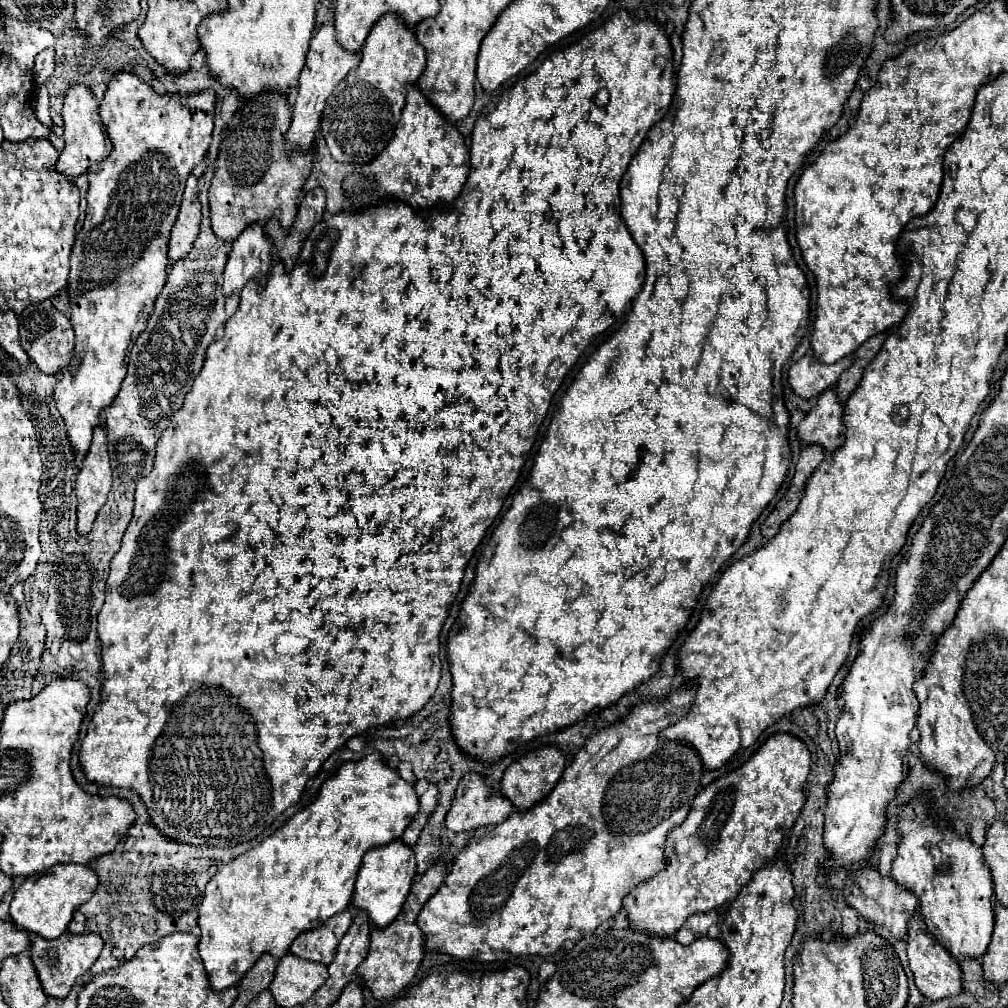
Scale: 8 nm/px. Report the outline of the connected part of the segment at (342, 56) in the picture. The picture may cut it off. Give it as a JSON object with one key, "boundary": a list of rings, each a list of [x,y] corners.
{"boundary":[[[323,23],[321,27],[315,29],[311,45],[309,45],[309,53],[307,53],[307,63],[299,75],[299,91],[297,91],[297,101],[293,107],[293,121],[289,131],[285,133],[287,139],[287,149],[293,151],[295,145],[301,151],[307,151],[311,147],[311,143],[315,141],[315,133],[319,129],[319,119],[321,119],[321,111],[325,107],[327,97],[333,93],[335,85],[351,71],[359,65],[359,53],[349,53],[347,49],[341,49],[341,45],[337,45],[337,29],[333,23]]]}

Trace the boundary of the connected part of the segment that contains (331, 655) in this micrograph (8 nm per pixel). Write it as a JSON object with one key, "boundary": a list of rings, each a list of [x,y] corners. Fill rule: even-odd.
{"boundary":[[[619,9],[619,11],[617,11],[617,13],[615,13],[615,15],[613,15],[613,17],[611,17],[611,19],[609,19],[609,21],[607,21],[607,23],[603,23],[603,25],[601,25],[601,27],[599,27],[599,29],[597,29],[597,31],[591,31],[591,32],[589,32],[589,33],[587,33],[587,35],[585,35],[585,37],[583,37],[583,39],[581,39],[581,41],[577,41],[577,43],[575,43],[575,45],[571,45],[571,47],[567,47],[567,49],[563,49],[563,51],[557,51],[557,53],[553,53],[553,55],[551,55],[551,57],[549,57],[549,59],[545,59],[545,61],[543,61],[543,65],[541,65],[541,67],[539,67],[539,69],[537,69],[537,71],[535,71],[535,73],[531,73],[531,75],[527,75],[527,77],[523,77],[523,79],[519,79],[519,81],[517,81],[517,83],[515,83],[515,85],[513,85],[513,87],[511,87],[511,89],[509,89],[509,91],[506,91],[506,92],[505,92],[505,93],[503,93],[503,95],[501,95],[501,99],[499,99],[499,98],[495,98],[495,99],[493,99],[493,100],[492,100],[492,101],[491,101],[491,102],[490,102],[490,103],[489,103],[489,105],[485,105],[485,107],[483,107],[483,110],[482,110],[482,111],[481,111],[481,113],[480,113],[480,115],[479,115],[479,119],[477,119],[477,123],[475,123],[475,129],[473,129],[473,133],[471,133],[471,173],[469,173],[469,177],[467,177],[467,183],[465,183],[465,187],[463,187],[463,191],[461,191],[461,193],[459,193],[459,197],[457,197],[457,199],[455,199],[455,201],[451,201],[451,203],[439,203],[439,205],[435,205],[435,207],[433,207],[433,209],[413,209],[413,207],[411,207],[411,205],[405,205],[405,203],[403,203],[403,201],[393,201],[393,199],[389,199],[389,201],[383,201],[383,203],[379,203],[379,205],[373,205],[373,207],[369,207],[369,209],[361,209],[361,213],[349,213],[349,209],[347,209],[347,211],[341,211],[341,213],[337,213],[337,215],[333,215],[333,217],[329,217],[329,219],[327,219],[327,221],[325,221],[325,219],[323,219],[323,221],[321,221],[321,223],[317,223],[317,225],[315,225],[315,229],[313,229],[313,231],[311,231],[311,235],[309,235],[309,237],[307,237],[307,241],[305,241],[305,245],[303,245],[303,249],[301,249],[301,255],[299,255],[299,259],[297,259],[297,263],[295,263],[295,267],[293,267],[293,271],[285,271],[285,269],[283,269],[283,263],[281,263],[281,261],[277,261],[277,263],[273,263],[273,265],[271,265],[271,269],[269,269],[269,281],[265,281],[265,285],[257,285],[257,281],[249,281],[249,285],[245,285],[245,289],[243,289],[243,291],[241,291],[241,303],[239,303],[239,309],[237,309],[237,313],[235,313],[235,315],[233,315],[233,317],[231,317],[231,319],[229,319],[229,321],[227,321],[227,323],[225,323],[225,335],[223,335],[223,339],[219,339],[219,341],[213,341],[213,343],[211,343],[211,345],[209,345],[209,349],[207,349],[207,359],[205,359],[205,365],[203,365],[203,369],[201,369],[201,373],[199,373],[199,375],[197,375],[197,379],[195,379],[195,383],[193,383],[193,389],[191,389],[191,391],[189,391],[189,393],[187,393],[187,397],[185,397],[185,403],[183,403],[183,407],[181,407],[181,409],[179,409],[179,411],[177,411],[177,413],[175,413],[175,415],[173,415],[173,421],[171,421],[171,425],[169,425],[169,427],[167,427],[167,431],[165,431],[165,433],[163,433],[163,435],[161,435],[161,439],[159,439],[159,441],[157,441],[157,457],[155,457],[155,465],[153,465],[153,471],[151,471],[151,473],[149,473],[149,475],[147,475],[147,477],[145,477],[145,479],[141,479],[141,481],[139,481],[139,483],[137,483],[137,491],[135,491],[135,509],[133,509],[133,519],[131,519],[131,523],[129,523],[129,527],[127,527],[127,531],[125,531],[125,535],[123,535],[123,543],[121,543],[121,549],[119,549],[119,553],[117,553],[117,555],[115,555],[115,557],[113,557],[113,559],[111,559],[111,573],[109,573],[109,579],[107,579],[107,589],[105,589],[105,605],[103,605],[103,609],[101,609],[101,613],[99,613],[99,617],[97,617],[97,621],[99,621],[99,629],[97,629],[97,633],[99,633],[99,639],[101,639],[101,643],[103,643],[103,673],[105,673],[105,683],[103,683],[103,691],[101,691],[101,703],[99,703],[99,705],[97,705],[97,709],[95,709],[95,715],[93,715],[93,719],[91,719],[91,725],[89,725],[89,729],[87,729],[87,735],[85,735],[85,739],[83,739],[83,743],[81,743],[81,753],[79,753],[79,755],[81,755],[81,767],[83,767],[83,771],[85,771],[85,775],[87,775],[87,779],[89,779],[89,781],[93,781],[93,783],[101,783],[101,785],[111,785],[111,787],[131,787],[131,789],[135,789],[135,791],[137,791],[137,793],[139,793],[139,795],[141,795],[141,797],[143,797],[143,801],[145,801],[145,805],[147,805],[147,809],[149,809],[149,815],[151,815],[151,821],[153,821],[153,823],[155,823],[155,825],[157,825],[157,827],[159,827],[159,829],[163,829],[163,833],[165,833],[165,835],[169,835],[169,837],[173,837],[173,839],[177,839],[177,841],[181,841],[181,843],[185,843],[185,841],[189,841],[189,843],[193,843],[193,845],[197,845],[197,843],[199,843],[199,845],[219,845],[219,847],[231,847],[231,845],[237,845],[237,843],[243,843],[243,841],[249,841],[249,839],[253,839],[253,837],[257,837],[257,835],[261,835],[261,833],[263,833],[263,831],[265,831],[265,827],[269,827],[269,825],[271,825],[271,823],[273,823],[273,821],[275,821],[275,819],[277,819],[277,817],[279,817],[279,815],[281,815],[281,813],[283,813],[283,811],[285,811],[285,809],[287,809],[287,807],[291,807],[291,805],[295,805],[295,803],[297,803],[297,801],[299,801],[299,797],[301,797],[301,793],[303,793],[303,789],[305,789],[305,785],[307,785],[307,779],[311,779],[311,777],[313,777],[313,775],[315,775],[315,773],[317,773],[317,769],[319,769],[319,767],[321,767],[321,765],[323,765],[323,761],[325,761],[325,759],[327,759],[327,757],[329,757],[329,756],[330,756],[330,755],[331,755],[331,754],[332,754],[332,753],[334,753],[334,752],[335,752],[335,751],[337,751],[337,750],[338,750],[338,749],[340,749],[340,748],[342,748],[342,747],[343,747],[343,746],[344,746],[344,745],[345,745],[345,744],[346,744],[346,743],[347,743],[347,741],[348,741],[348,740],[349,740],[349,739],[351,739],[351,737],[355,737],[355,735],[361,735],[361,733],[365,733],[365,731],[367,731],[367,729],[369,729],[369,727],[377,727],[377,725],[385,725],[385,723],[387,723],[387,721],[395,721],[395,719],[405,719],[405,717],[411,717],[411,715],[413,715],[413,713],[417,713],[417,711],[419,711],[419,709],[421,709],[421,707],[423,707],[423,705],[425,705],[425,703],[427,703],[427,701],[429,701],[429,697],[431,697],[431,695],[433,695],[433,693],[435,693],[435,689],[437,689],[437,683],[439,683],[439,679],[441,679],[441,659],[439,659],[439,635],[441,635],[441,629],[443,629],[443,623],[445,623],[445,621],[446,621],[446,619],[447,619],[447,615],[449,615],[449,609],[451,609],[451,603],[453,603],[453,601],[455,601],[455,597],[457,597],[457,593],[459,593],[459,587],[461,587],[461,581],[463,581],[463,573],[465,573],[465,567],[467,567],[467,563],[469,563],[469,559],[471,559],[471,557],[473,557],[473,555],[474,555],[474,553],[475,553],[475,551],[476,551],[476,549],[477,549],[477,545],[480,545],[480,543],[481,543],[481,542],[482,542],[482,540],[483,540],[483,539],[484,539],[484,537],[485,537],[485,535],[486,535],[486,533],[487,533],[487,529],[489,529],[489,525],[491,525],[491,523],[493,523],[493,521],[495,521],[495,517],[497,517],[497,515],[499,515],[499,511],[501,511],[501,507],[503,507],[503,501],[505,501],[505,499],[507,499],[507,495],[509,495],[509,493],[511,493],[511,489],[513,489],[513,485],[515,485],[515,483],[517,483],[517,479],[519,479],[519,473],[521,473],[521,467],[523,467],[523,455],[525,455],[525,449],[531,449],[531,447],[533,447],[533,443],[535,443],[535,437],[537,437],[537,431],[539,431],[539,427],[541,427],[541,423],[543,423],[543,419],[545,419],[545,415],[547,415],[547,409],[549,409],[549,403],[551,403],[551,397],[553,397],[553,395],[555,395],[555,391],[557,391],[557,389],[559,389],[559,385],[561,385],[561,383],[563,383],[563,379],[565,379],[565,375],[567,375],[567,371],[569,371],[569,369],[571,369],[571,367],[573,367],[573,365],[575,365],[575,361],[577,361],[577,359],[579,359],[579,355],[581,355],[581,353],[583,353],[583,349],[585,349],[585,347],[587,347],[587,345],[589,345],[589,343],[591,343],[591,341],[593,341],[593,337],[595,337],[595,335],[599,335],[599,333],[603,333],[603,331],[605,331],[605,329],[607,329],[607,327],[609,327],[609,325],[613,325],[613,323],[615,323],[615,319],[617,319],[617,317],[621,317],[621,315],[623,315],[623,311],[625,311],[625,307],[627,307],[627,305],[629,305],[629,303],[631,303],[631,301],[633,301],[633,299],[635,299],[635,297],[637,297],[637,293],[639,293],[639,291],[641,291],[641,285],[643,285],[643,279],[645,279],[645,261],[643,261],[643,253],[641,253],[641,249],[639,249],[639,247],[637,247],[637,243],[635,243],[635,241],[633,241],[633,237],[631,237],[631,233],[629,233],[629,231],[627,231],[627,229],[625,229],[625,223],[623,223],[623,221],[621,221],[621,215],[619,215],[619,179],[621,179],[621,177],[623,177],[623,173],[625,173],[625,169],[627,169],[627,165],[629,165],[629,161],[631,161],[631,157],[633,157],[633,155],[635,155],[635,153],[637,153],[637,149],[639,149],[639,145],[641,145],[641,141],[643,141],[643,139],[645,139],[645,135],[647,135],[647,131],[649,131],[649,129],[651,129],[651,127],[653,127],[653,125],[655,125],[655,123],[657,123],[657,121],[659,121],[659,119],[661,119],[661,117],[663,117],[663,113],[665,113],[665,109],[667,109],[667,107],[669,107],[669,103],[671,103],[671,99],[673,99],[673,93],[675,93],[675,71],[673,71],[673,49],[671,49],[671,43],[669,43],[669,37],[667,37],[667,33],[665,33],[665,25],[659,25],[659,23],[657,23],[657,21],[653,21],[653,19],[649,19],[649,17],[645,17],[645,19],[635,19],[635,17],[631,17],[631,13],[629,13],[629,11],[627,11],[627,9]],[[603,87],[605,87],[605,89],[607,89],[607,91],[609,91],[609,103],[607,103],[607,105],[605,105],[605,107],[599,107],[599,105],[597,105],[597,103],[595,103],[595,95],[597,95],[597,91],[599,91],[599,89],[603,89]],[[247,717],[251,717],[251,719],[253,719],[253,721],[255,721],[255,727],[257,727],[257,735],[247,735]]]}

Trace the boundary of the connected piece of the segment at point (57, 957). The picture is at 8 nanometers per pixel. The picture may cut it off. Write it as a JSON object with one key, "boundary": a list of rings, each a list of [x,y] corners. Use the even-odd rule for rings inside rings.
{"boundary":[[[33,933],[31,935],[31,959],[33,959],[33,965],[39,973],[39,981],[43,985],[43,991],[47,995],[53,995],[59,999],[67,997],[73,983],[83,973],[87,973],[91,969],[91,965],[95,963],[95,959],[101,953],[101,947],[103,947],[103,941],[95,933],[85,933],[85,935],[65,933],[61,939],[45,939],[45,937],[37,937]]]}

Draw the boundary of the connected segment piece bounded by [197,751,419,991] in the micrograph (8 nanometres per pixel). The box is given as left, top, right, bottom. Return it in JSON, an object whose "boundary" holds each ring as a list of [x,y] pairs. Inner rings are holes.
{"boundary":[[[375,751],[359,761],[343,763],[337,775],[321,785],[315,803],[285,821],[285,825],[257,847],[235,857],[229,865],[223,865],[207,883],[197,921],[201,927],[199,955],[209,973],[211,987],[221,991],[237,985],[265,951],[281,959],[299,933],[315,929],[335,913],[345,911],[353,897],[355,879],[365,851],[399,839],[417,811],[419,795],[415,783],[401,779],[397,769],[389,767],[381,759],[381,753]]]}

